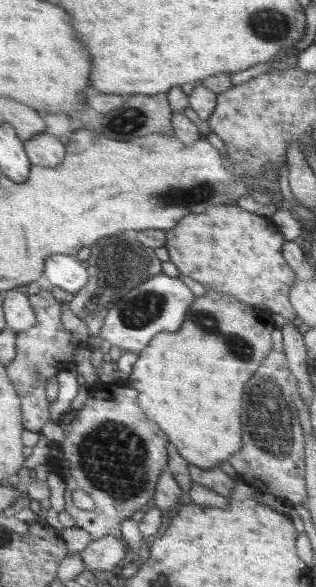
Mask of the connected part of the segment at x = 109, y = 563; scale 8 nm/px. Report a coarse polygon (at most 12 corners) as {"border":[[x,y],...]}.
{"border":[[104,536],[80,552],[86,570],[117,571],[123,537]]}

